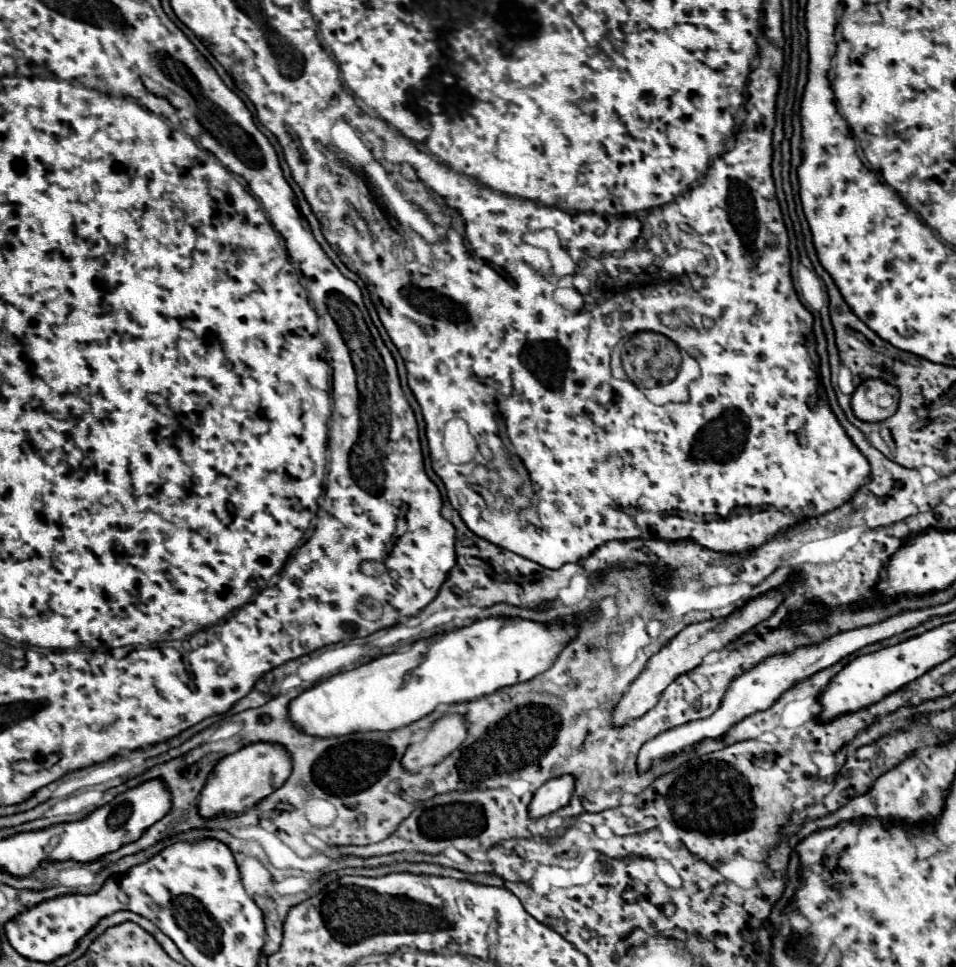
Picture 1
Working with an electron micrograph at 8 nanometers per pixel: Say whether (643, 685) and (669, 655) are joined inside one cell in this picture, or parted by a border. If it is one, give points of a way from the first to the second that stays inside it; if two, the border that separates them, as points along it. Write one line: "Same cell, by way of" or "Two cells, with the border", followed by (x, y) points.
Same cell, by way of (654, 668)

